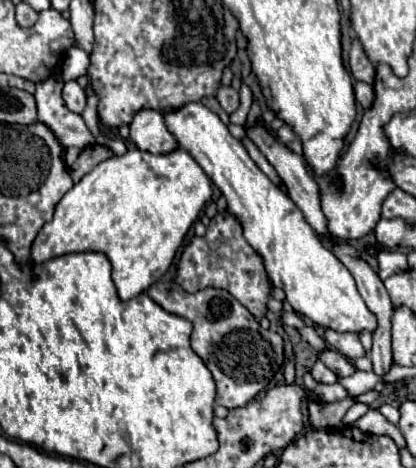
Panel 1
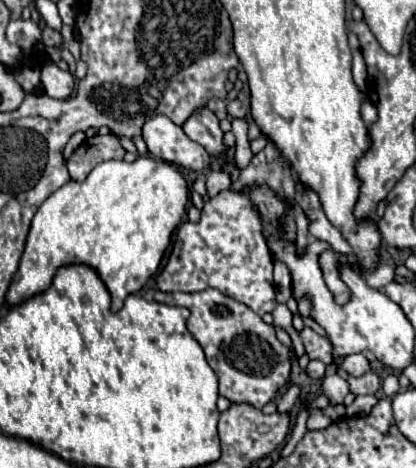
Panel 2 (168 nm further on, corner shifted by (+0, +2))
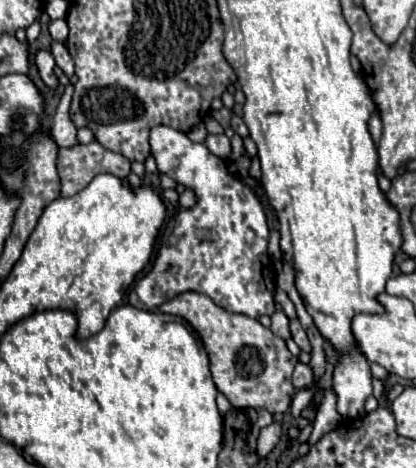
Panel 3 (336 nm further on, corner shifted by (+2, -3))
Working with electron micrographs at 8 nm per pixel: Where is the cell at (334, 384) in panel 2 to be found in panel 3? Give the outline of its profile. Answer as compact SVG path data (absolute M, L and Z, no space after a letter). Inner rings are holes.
M324 388L324 394L320 398L320 408L314 420L314 430L308 438L310 444L318 442L318 438L330 430L334 430L342 422L342 416L336 410L336 394L332 388Z

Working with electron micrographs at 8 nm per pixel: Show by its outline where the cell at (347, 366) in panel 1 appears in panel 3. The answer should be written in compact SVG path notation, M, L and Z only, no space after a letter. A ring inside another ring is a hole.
M292 320L290 322L290 330L292 330L292 338L294 338L294 342L302 348L302 352L312 352L312 346L310 346L310 340L308 340L308 336L306 336L306 330L302 328L302 324L298 322L298 320Z

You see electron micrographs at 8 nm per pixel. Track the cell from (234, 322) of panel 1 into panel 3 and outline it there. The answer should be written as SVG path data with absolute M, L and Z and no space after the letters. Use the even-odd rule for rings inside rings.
M184 292L160 306L160 312L182 316L202 338L210 358L210 372L216 388L236 408L266 408L272 414L288 410L296 388L292 386L292 372L296 358L286 348L286 342L274 336L258 320L234 314L214 304L206 294Z

